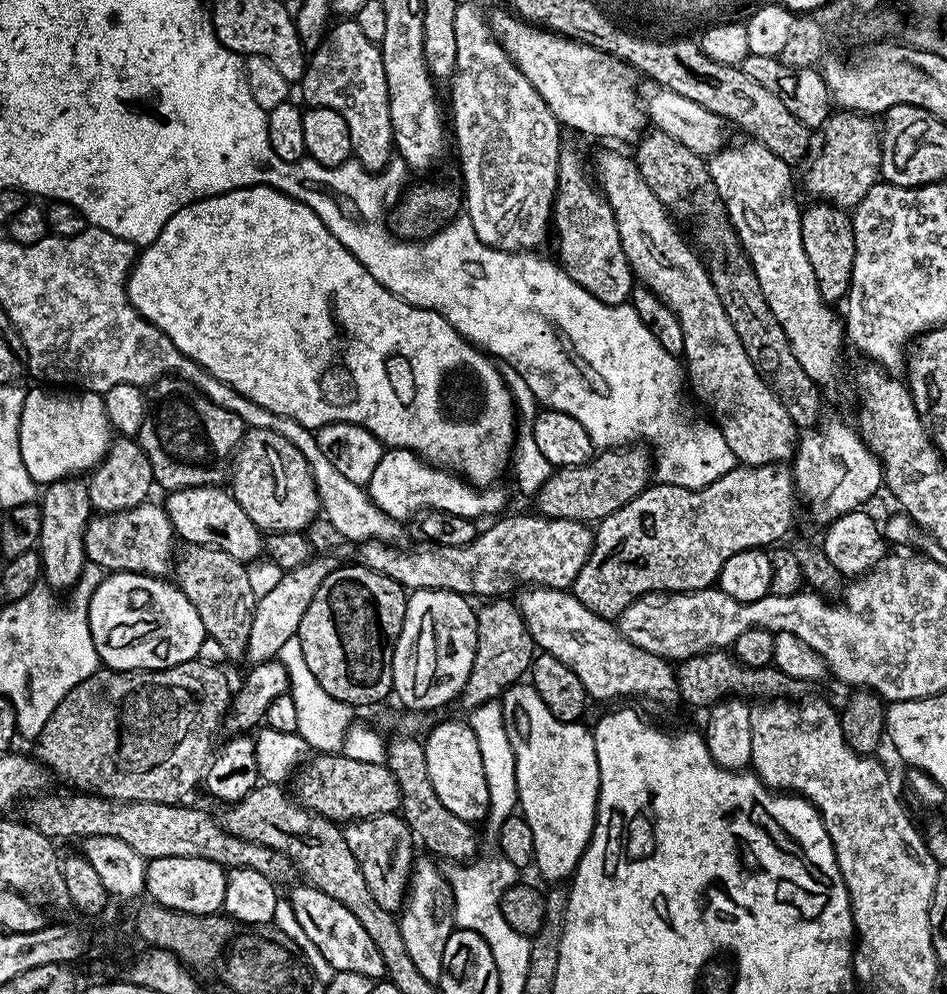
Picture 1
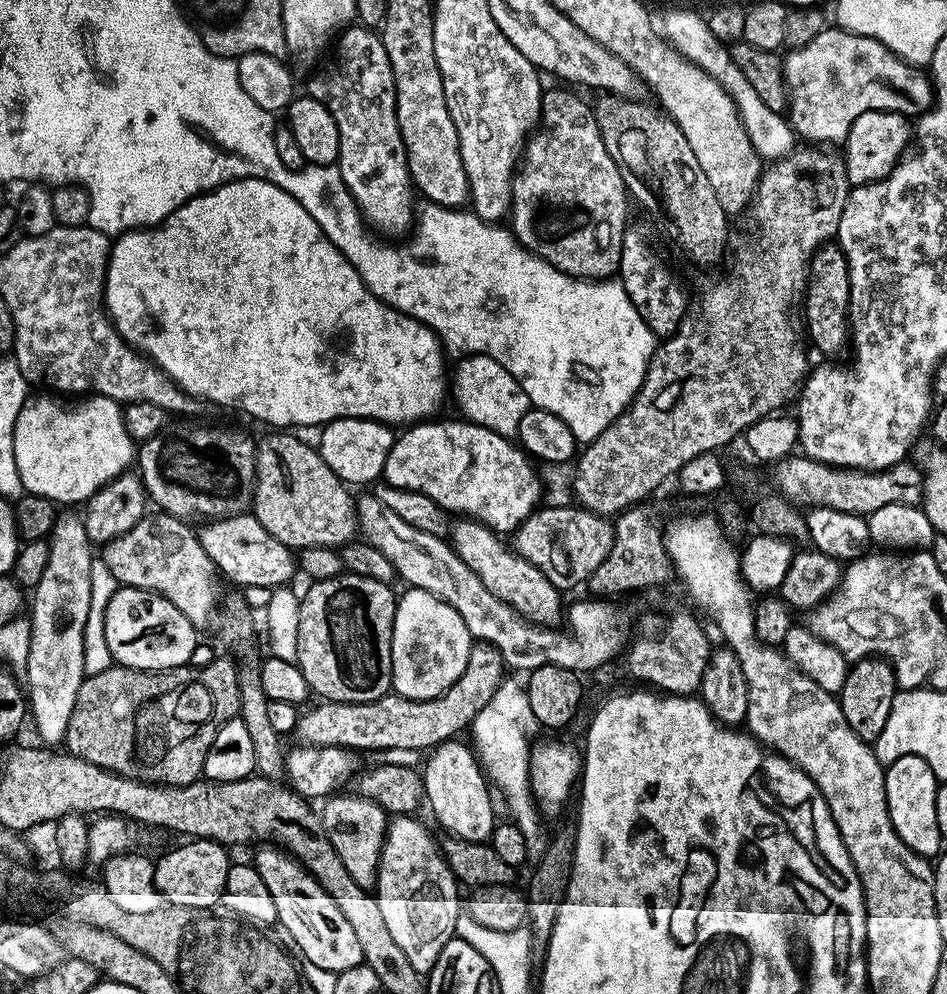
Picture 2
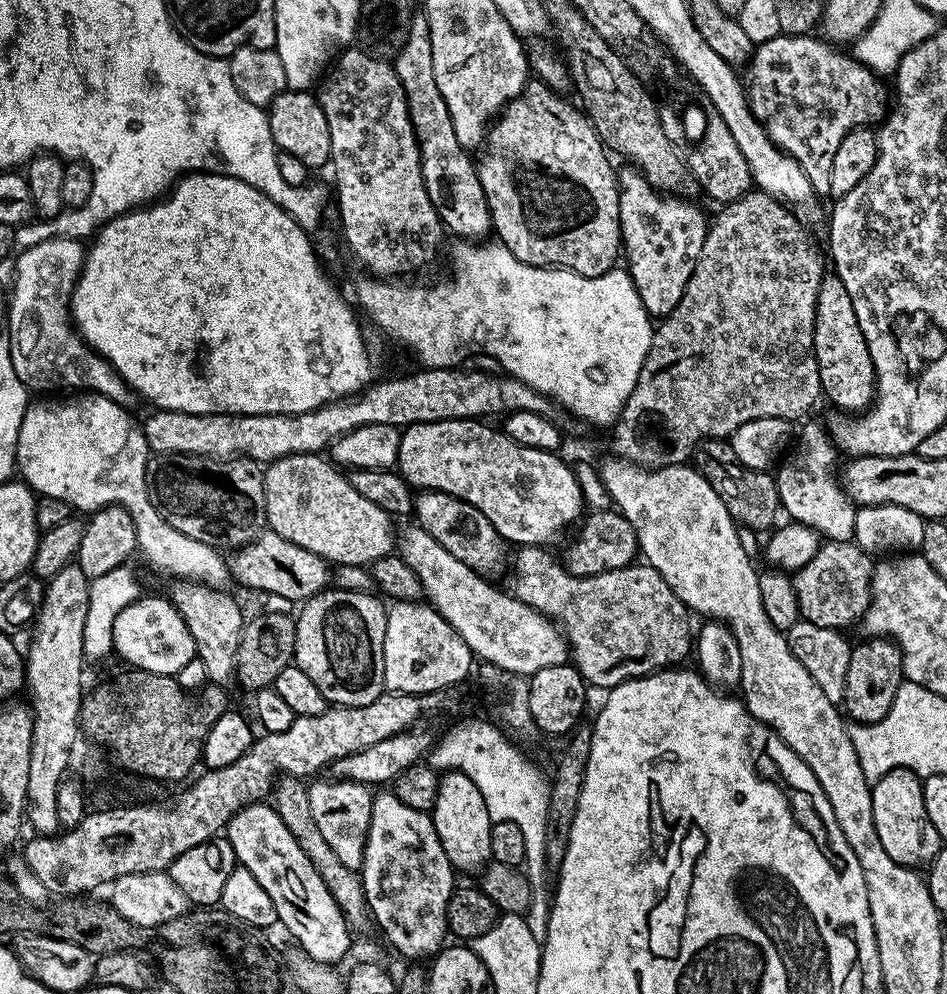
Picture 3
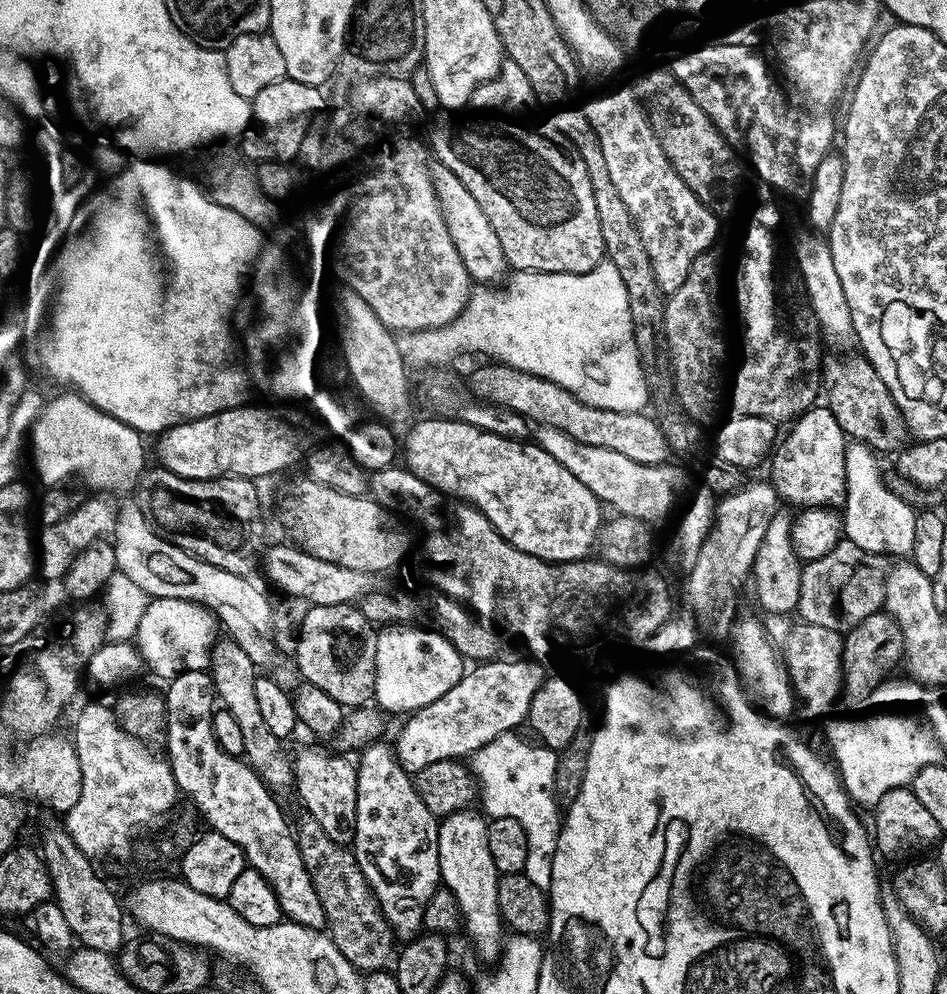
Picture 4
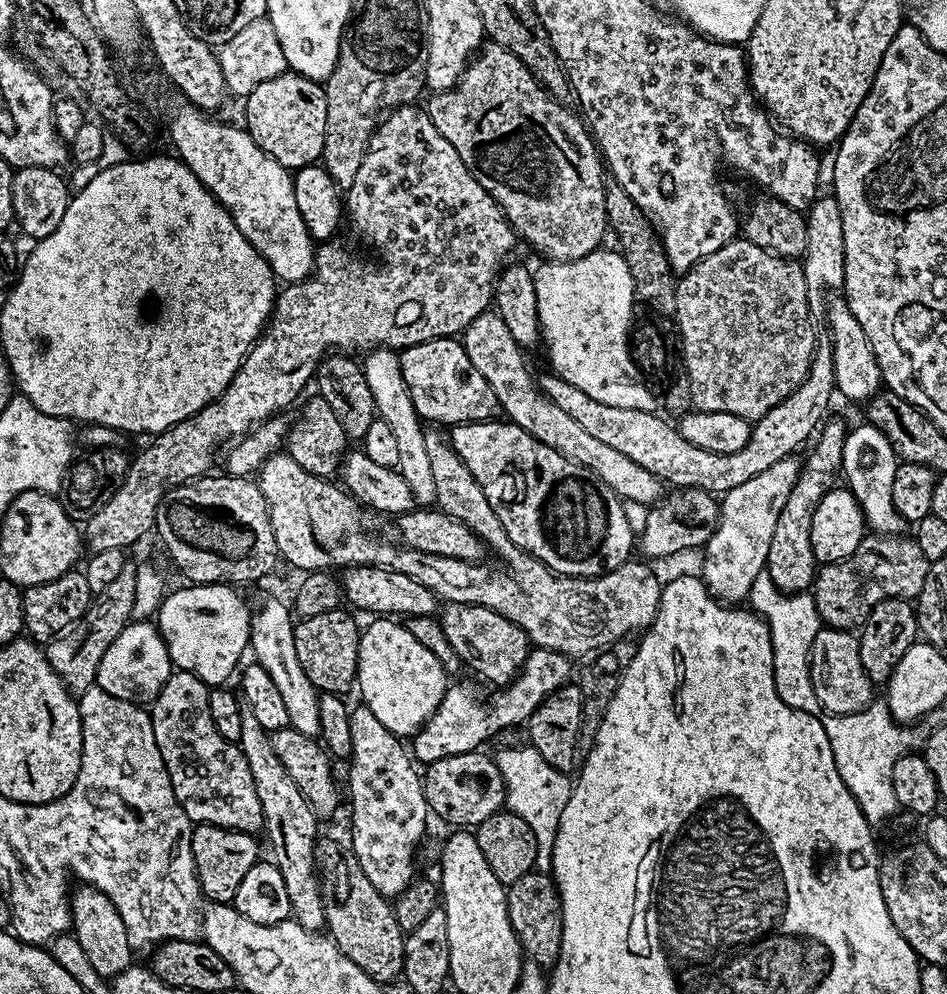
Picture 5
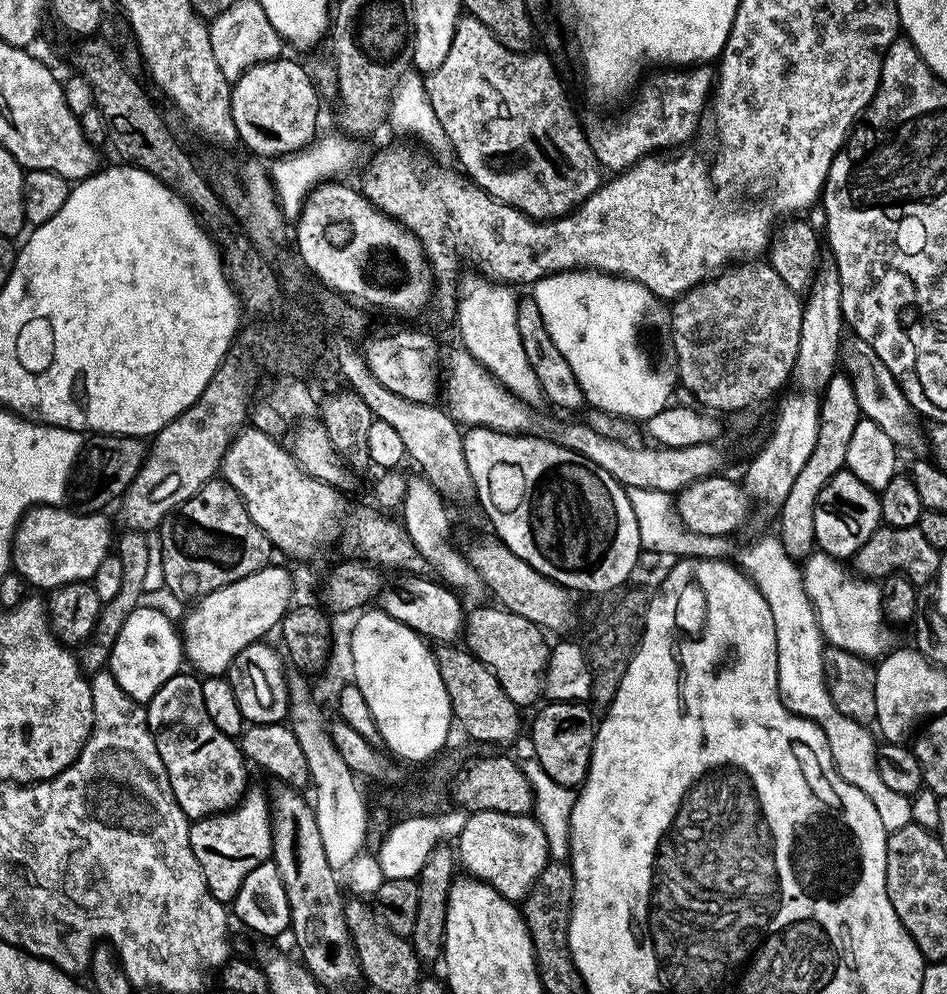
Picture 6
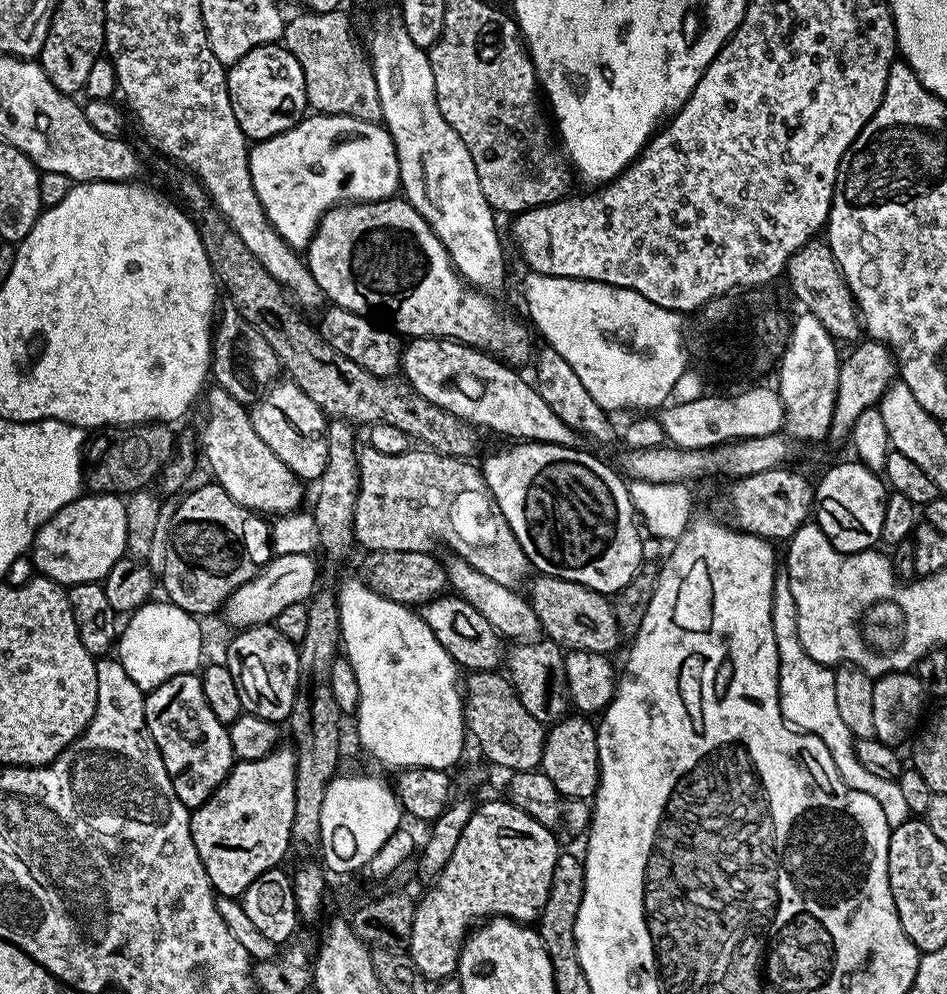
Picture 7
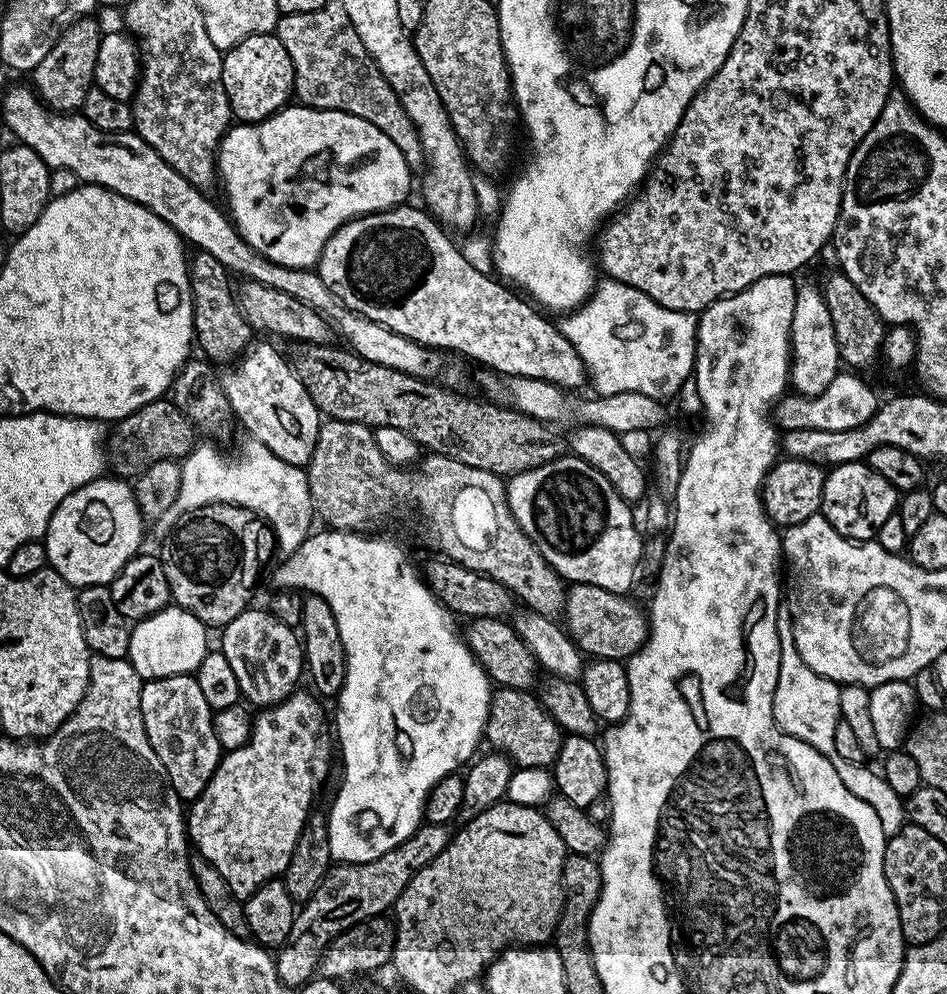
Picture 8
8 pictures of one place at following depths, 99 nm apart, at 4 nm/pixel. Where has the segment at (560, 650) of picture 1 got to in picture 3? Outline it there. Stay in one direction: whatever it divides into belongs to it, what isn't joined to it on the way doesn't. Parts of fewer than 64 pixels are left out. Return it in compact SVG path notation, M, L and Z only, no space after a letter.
M424 490L415 497L414 520L426 530L426 534L442 542L442 546L446 546L446 550L450 550L450 554L454 554L458 562L466 562L466 566L485 578L495 577L495 572L509 567L510 552L507 552L509 549L506 542L500 537L498 530L494 530L490 518L486 518L482 510L470 506L470 502L459 500L445 492Z

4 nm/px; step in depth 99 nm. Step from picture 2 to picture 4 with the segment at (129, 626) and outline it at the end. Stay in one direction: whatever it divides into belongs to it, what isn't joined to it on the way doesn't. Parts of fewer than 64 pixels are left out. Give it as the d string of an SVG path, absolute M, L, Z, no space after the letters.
M152 598L146 614L142 614L142 622L138 622L134 643L150 668L163 678L171 678L180 672L202 672L209 667L212 647L218 639L216 628L216 612L202 604L182 598Z

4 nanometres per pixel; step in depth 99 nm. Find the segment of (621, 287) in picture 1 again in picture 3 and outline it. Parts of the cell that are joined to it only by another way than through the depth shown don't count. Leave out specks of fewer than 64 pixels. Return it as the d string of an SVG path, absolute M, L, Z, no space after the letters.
M533 79L515 100L510 101L508 107L503 109L499 119L491 125L490 131L486 136L486 143L479 153L479 155L481 154L480 160L478 156L480 181L482 182L482 190L486 194L488 209L492 215L491 231L494 233L494 236L496 232L495 239L499 243L504 244L506 250L510 250L510 254L514 254L514 258L518 258L518 262L526 262L530 266L538 266L539 268L565 268L583 276L601 276L613 271L615 264L612 263L615 262L616 256L618 260L622 252L618 172L615 167L612 169L612 164L608 161L609 153L606 151L600 135L592 127L592 121L588 119L587 115L575 103L573 103L574 105L567 104L564 99L565 97L561 93L547 88L541 80Z

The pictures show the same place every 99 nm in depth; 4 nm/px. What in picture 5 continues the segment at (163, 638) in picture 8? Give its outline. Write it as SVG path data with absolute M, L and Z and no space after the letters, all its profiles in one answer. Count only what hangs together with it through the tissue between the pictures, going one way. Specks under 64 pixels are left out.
M129 622L122 634L114 638L110 650L106 650L102 666L98 666L95 687L106 690L106 694L114 694L114 698L151 702L164 688L173 671L174 665L166 650L166 642L160 637L159 627L152 622Z

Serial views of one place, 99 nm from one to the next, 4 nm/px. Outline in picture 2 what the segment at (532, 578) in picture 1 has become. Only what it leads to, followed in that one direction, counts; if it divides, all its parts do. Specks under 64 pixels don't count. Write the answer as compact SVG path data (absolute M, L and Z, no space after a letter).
M579 506L569 508L537 507L516 527L510 547L526 562L538 566L555 588L567 590L583 585L606 562L616 533L613 521Z

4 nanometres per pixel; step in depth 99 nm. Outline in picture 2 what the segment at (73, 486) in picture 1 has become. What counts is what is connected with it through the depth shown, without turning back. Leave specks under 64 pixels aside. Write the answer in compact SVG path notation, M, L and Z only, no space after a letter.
M72 510L59 513L46 541L49 560L41 581L30 596L30 646L26 661L26 703L30 709L30 724L40 735L44 746L63 745L70 714L86 675L84 670L84 631L90 614L90 570L94 559L94 545L86 534L86 526Z

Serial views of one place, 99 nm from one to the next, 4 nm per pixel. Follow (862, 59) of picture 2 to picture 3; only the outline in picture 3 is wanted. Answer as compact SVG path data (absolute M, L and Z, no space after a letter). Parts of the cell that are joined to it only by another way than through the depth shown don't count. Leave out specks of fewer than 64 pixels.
M814 34L778 35L770 42L755 47L747 67L749 70L748 78L746 76L746 91L753 115L763 124L771 141L797 159L814 185L814 191L820 196L830 194L830 172L833 169L834 156L846 134L856 127L865 127L872 122L870 120L881 121L888 112L883 104L886 94L881 83L883 81L853 55L842 52L844 51Z

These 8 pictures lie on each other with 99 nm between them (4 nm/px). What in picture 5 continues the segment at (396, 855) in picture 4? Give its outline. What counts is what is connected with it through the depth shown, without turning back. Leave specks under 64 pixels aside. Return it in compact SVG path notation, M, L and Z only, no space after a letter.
M363 706L353 707L348 713L352 754L348 768L348 792L352 795L352 844L350 850L358 858L358 866L374 882L374 890L389 898L395 898L406 890L414 879L412 855L428 828L430 813L424 797L424 782L405 741L395 736L382 722L378 722L374 710Z

